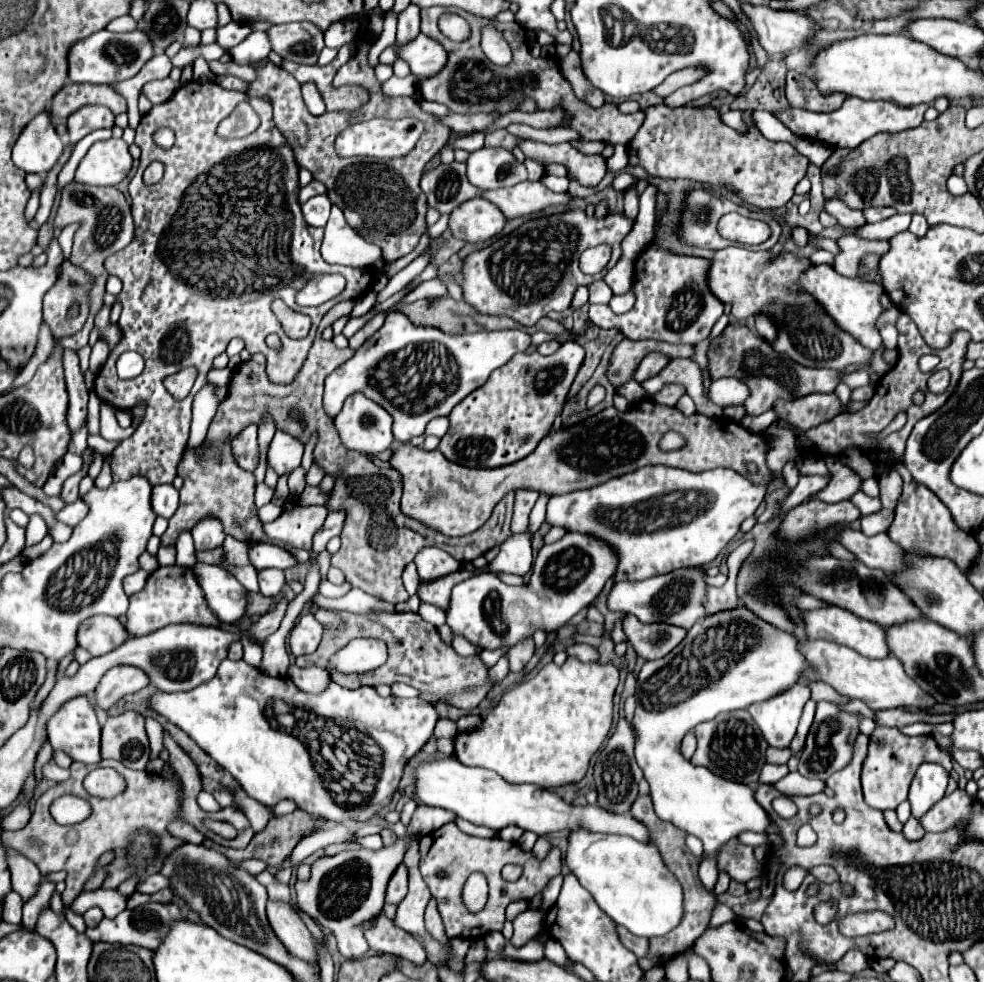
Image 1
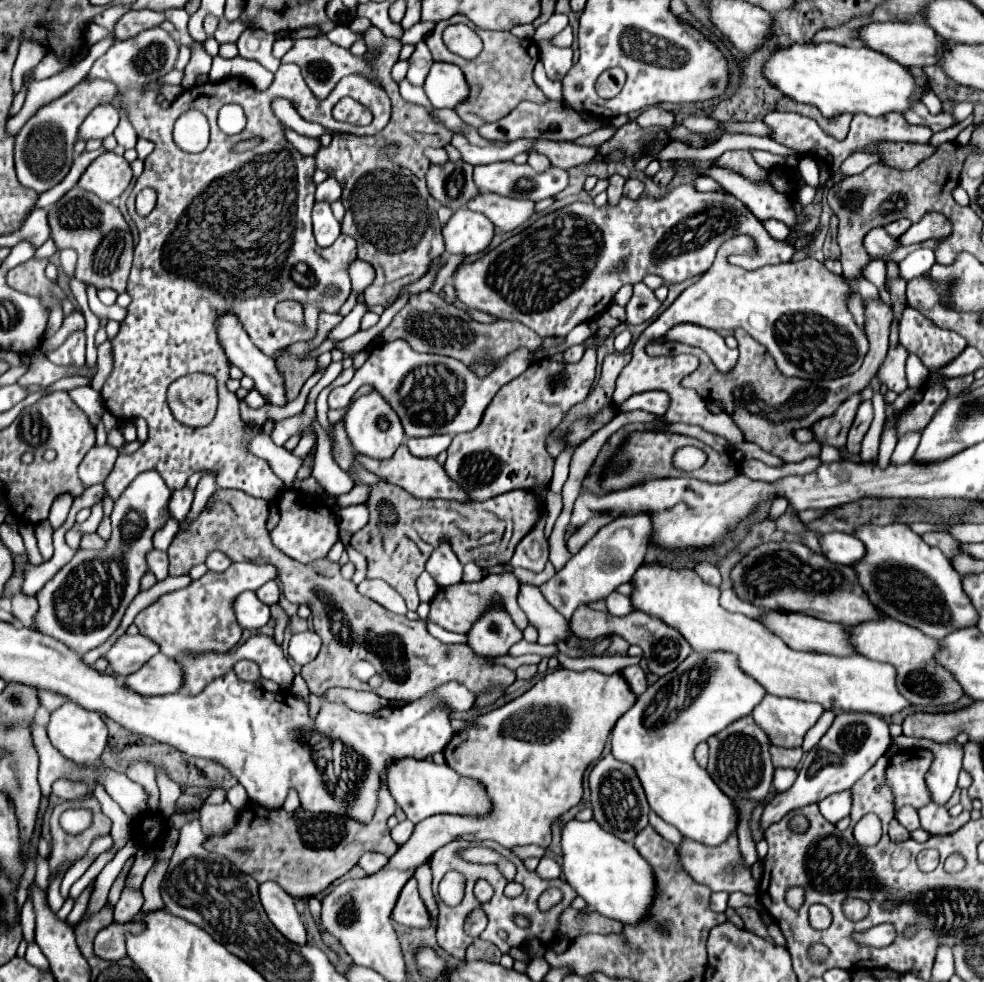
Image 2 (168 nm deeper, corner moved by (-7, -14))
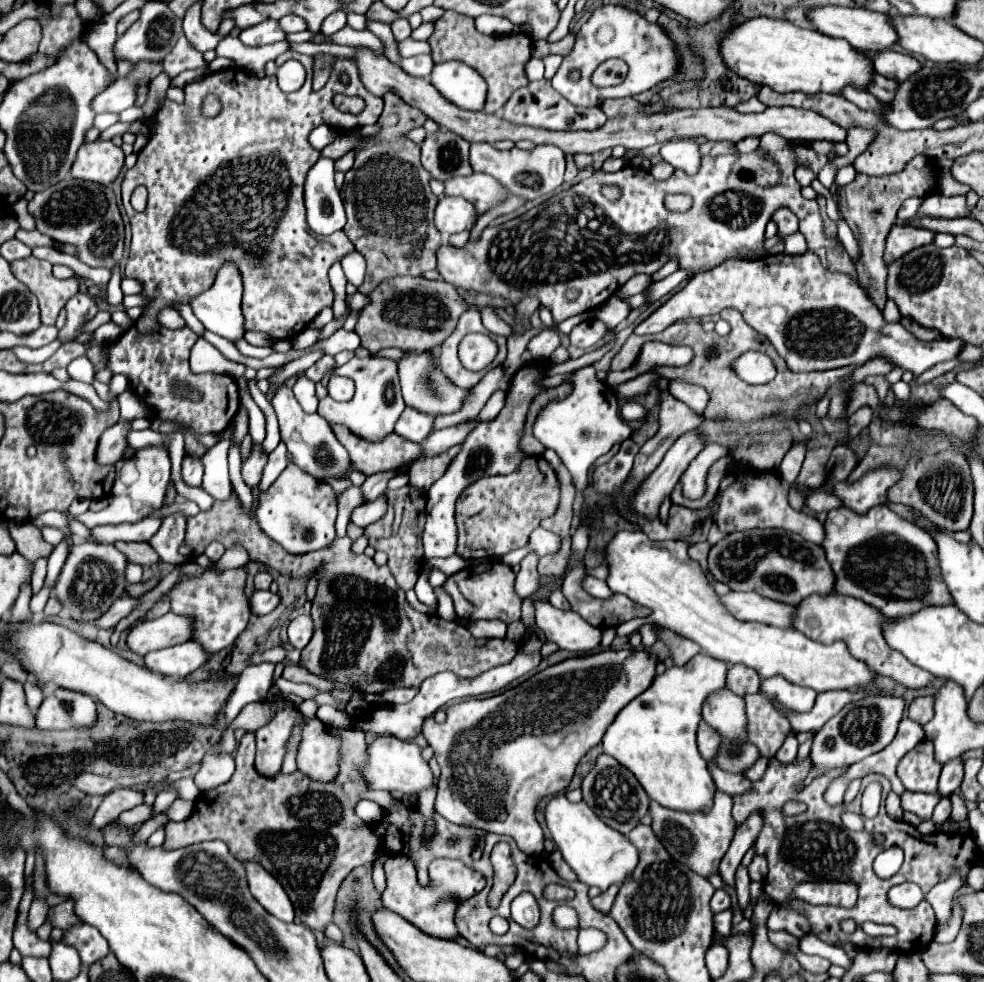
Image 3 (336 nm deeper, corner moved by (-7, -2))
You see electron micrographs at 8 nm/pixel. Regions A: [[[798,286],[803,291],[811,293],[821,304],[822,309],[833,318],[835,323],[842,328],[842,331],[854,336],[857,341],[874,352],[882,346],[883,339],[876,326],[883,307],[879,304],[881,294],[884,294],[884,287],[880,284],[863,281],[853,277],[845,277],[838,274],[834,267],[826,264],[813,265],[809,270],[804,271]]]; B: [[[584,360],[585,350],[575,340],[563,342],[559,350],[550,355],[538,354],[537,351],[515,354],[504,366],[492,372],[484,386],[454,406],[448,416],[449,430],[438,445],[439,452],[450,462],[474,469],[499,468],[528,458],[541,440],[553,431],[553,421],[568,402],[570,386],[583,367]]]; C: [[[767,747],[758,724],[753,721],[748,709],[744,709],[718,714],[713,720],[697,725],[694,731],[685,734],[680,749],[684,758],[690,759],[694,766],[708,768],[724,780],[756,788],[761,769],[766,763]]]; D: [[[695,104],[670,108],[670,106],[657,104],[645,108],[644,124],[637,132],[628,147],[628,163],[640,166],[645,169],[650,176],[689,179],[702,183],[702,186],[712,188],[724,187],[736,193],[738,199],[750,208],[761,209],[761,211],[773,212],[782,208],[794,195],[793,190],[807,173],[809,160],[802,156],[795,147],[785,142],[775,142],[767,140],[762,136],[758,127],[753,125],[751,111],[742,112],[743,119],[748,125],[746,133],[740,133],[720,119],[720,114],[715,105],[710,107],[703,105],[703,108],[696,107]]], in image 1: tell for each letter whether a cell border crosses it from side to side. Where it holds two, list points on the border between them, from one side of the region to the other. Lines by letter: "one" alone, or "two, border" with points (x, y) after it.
A: one
B: one
C: two, border (694, 731), (695, 748), (692, 756), (689, 758)
D: one

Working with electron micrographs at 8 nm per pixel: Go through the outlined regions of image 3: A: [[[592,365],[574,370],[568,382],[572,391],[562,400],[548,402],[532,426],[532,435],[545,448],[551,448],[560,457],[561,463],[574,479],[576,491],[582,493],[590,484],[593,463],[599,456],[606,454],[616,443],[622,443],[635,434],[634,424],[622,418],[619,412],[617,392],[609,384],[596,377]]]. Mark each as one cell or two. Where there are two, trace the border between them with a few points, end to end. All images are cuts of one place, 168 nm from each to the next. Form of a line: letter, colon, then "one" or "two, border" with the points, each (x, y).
A: one

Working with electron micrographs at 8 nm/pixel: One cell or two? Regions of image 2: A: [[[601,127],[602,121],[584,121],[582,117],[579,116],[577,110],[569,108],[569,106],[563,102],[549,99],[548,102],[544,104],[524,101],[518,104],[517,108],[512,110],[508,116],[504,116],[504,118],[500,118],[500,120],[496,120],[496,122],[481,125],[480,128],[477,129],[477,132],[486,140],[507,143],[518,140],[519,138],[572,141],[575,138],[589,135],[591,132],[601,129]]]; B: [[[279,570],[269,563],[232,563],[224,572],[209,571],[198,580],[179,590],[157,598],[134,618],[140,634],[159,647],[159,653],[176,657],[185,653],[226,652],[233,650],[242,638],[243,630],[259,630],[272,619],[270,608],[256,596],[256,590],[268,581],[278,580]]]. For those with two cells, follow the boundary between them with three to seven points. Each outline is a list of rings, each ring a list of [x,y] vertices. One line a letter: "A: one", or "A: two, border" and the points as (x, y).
A: one
B: two, border (254, 593), (251, 590), (242, 591), (232, 601), (232, 614), (236, 622), (243, 629)

